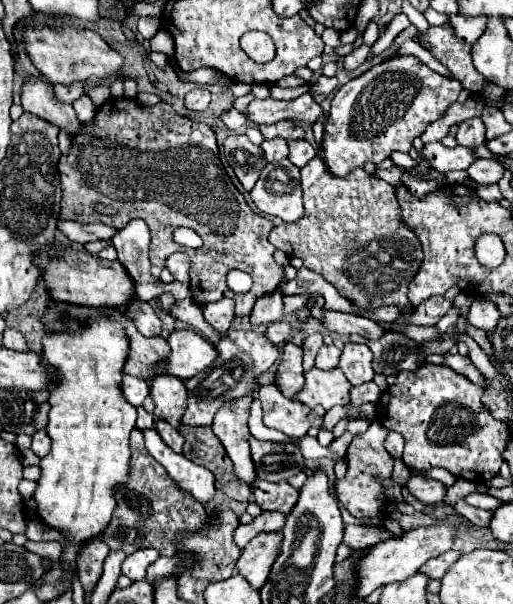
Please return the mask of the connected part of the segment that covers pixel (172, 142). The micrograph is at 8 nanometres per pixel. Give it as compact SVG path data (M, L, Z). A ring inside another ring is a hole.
M110 98L102 108L98 108L92 122L84 124L86 128L76 134L68 156L62 156L58 162L58 172L62 180L62 210L60 218L76 220L80 224L94 224L102 222L116 230L124 228L130 220L142 218L150 232L150 262L164 264L170 254L178 250L186 250L174 242L172 232L178 226L188 226L200 234L204 246L198 250L190 250L188 256L192 258L190 266L190 292L192 300L198 306L218 302L222 298L232 298L236 304L234 316L248 316L254 308L254 302L266 294L272 294L284 276L284 268L274 260L274 246L268 242L268 234L274 228L272 220L260 212L254 212L246 198L236 190L232 180L228 178L216 144L216 132L204 124L194 122L184 116L178 116L168 102L158 102L156 106L140 106L136 100L128 98ZM96 204L104 204L116 210L112 216L102 216L94 210ZM232 268L240 268L248 272L254 280L254 286L246 294L234 294L226 286L226 274Z

